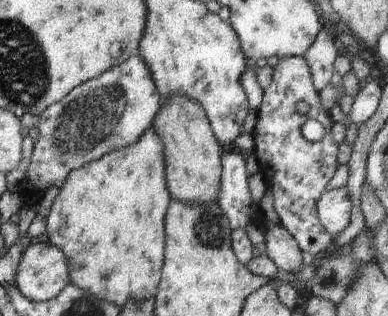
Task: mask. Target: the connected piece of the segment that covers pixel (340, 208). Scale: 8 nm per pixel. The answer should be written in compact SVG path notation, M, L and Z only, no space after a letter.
M339 188L325 191L317 201L317 216L324 226L324 229L336 237L350 223L351 204L348 188Z

